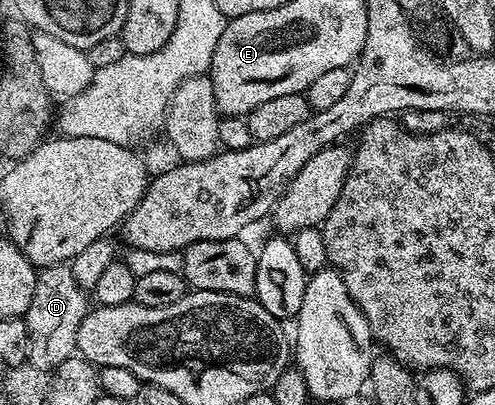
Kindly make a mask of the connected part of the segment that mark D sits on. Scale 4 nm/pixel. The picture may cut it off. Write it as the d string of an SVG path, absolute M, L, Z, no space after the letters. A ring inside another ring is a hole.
M67 263L38 268L33 301L25 316L29 325L29 363L39 370L54 372L77 351L77 329L87 316L89 304Z

